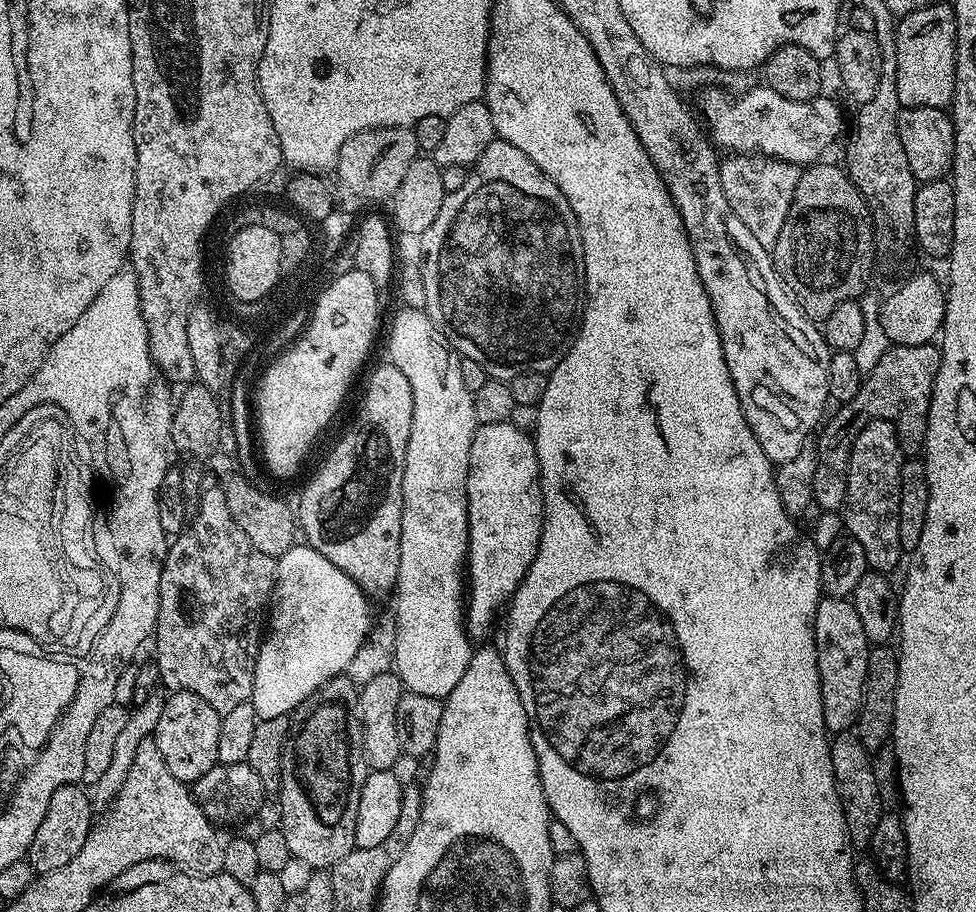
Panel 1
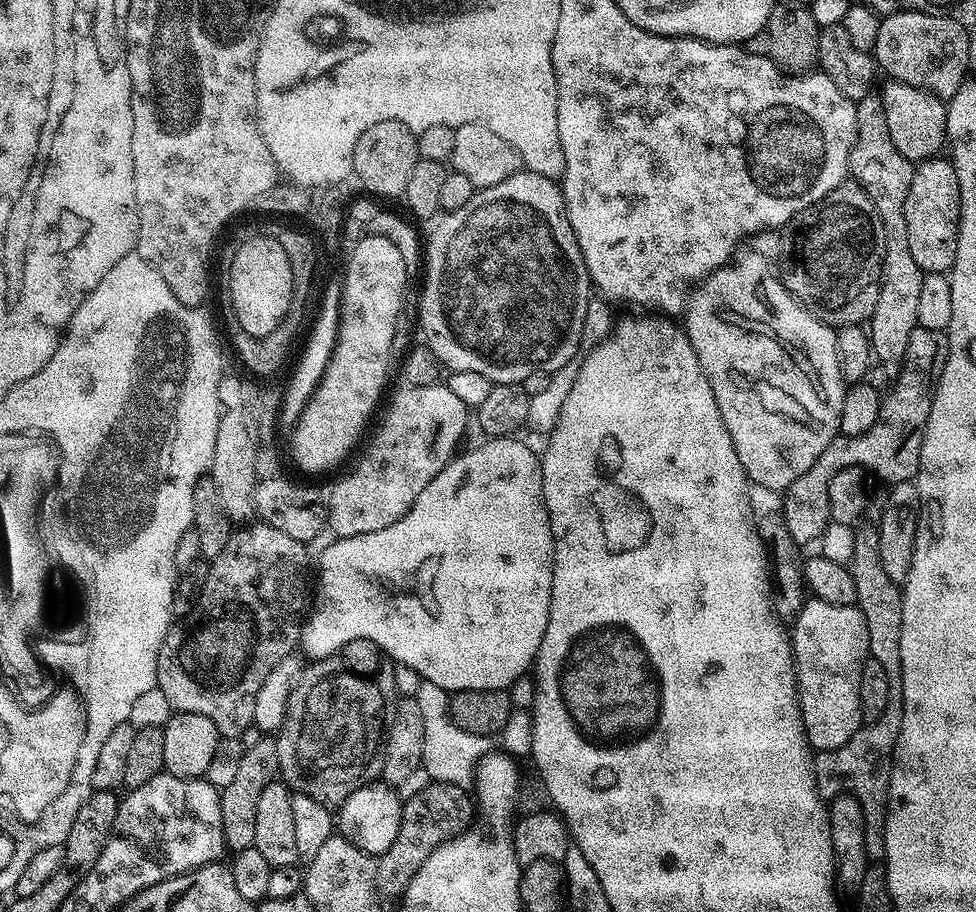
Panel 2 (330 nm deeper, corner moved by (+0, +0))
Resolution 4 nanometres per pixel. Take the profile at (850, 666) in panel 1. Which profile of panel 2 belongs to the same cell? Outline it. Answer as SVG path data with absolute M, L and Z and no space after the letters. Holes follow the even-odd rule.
M815 598L805 599L802 610L790 628L792 657L796 659L796 689L800 692L800 713L806 730L808 744L816 752L829 752L838 746L846 746L850 738L864 724L860 709L860 683L862 666L868 661L870 638L866 634L866 618L862 618L855 604L834 606L834 602L822 602Z

